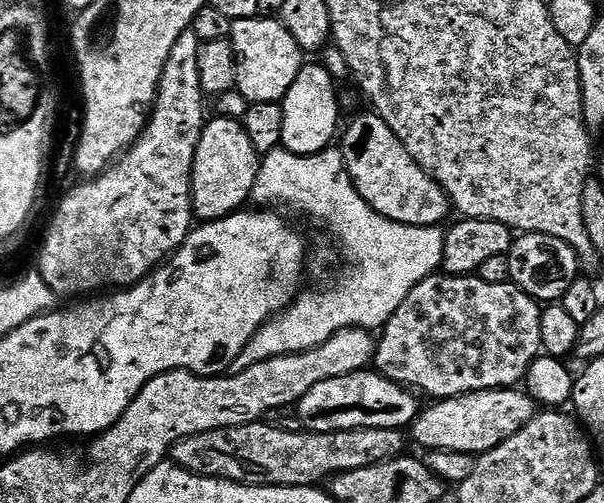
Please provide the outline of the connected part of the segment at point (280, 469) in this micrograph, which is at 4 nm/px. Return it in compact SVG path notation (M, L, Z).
M268 421L248 422L242 426L219 428L211 432L203 432L195 436L180 438L174 444L171 458L176 465L189 470L193 474L202 474L205 478L226 478L228 482L244 482L246 486L311 486L332 479L335 474L345 470L354 470L370 466L376 462L386 462L389 458L398 457L405 446L404 433L401 430L340 430L339 432L323 432L314 434L302 429L298 434L281 430L278 426L269 425Z

